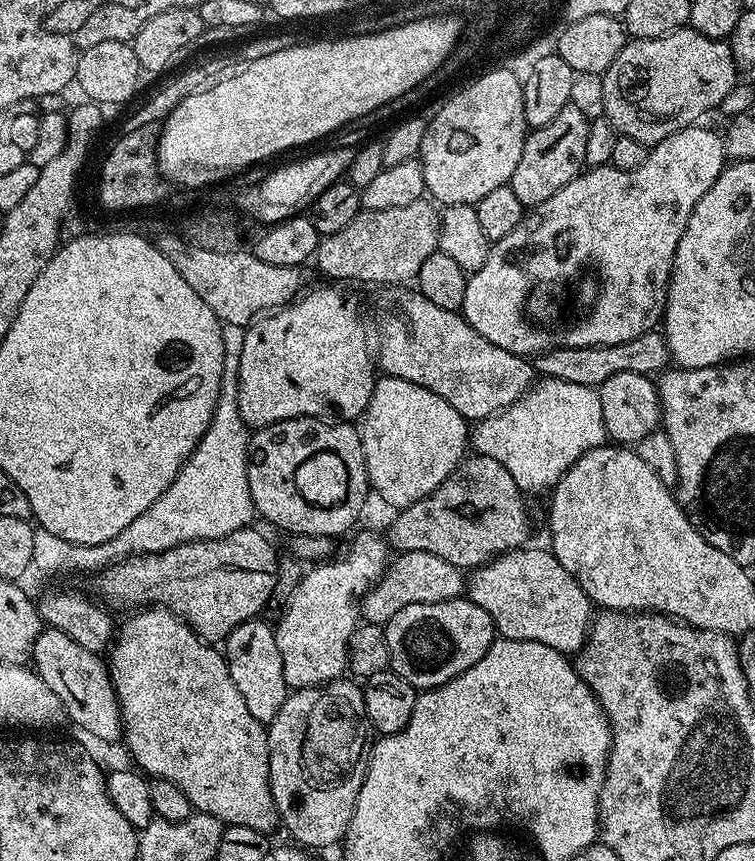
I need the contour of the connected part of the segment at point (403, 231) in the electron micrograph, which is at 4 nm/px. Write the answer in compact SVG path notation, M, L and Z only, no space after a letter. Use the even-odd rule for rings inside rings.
M421 198L410 202L410 206L394 206L394 210L361 210L338 234L320 237L314 264L332 282L361 280L364 284L404 286L415 281L422 262L437 252L439 246L440 212Z

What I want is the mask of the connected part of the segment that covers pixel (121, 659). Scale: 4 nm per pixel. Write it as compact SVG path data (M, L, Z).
M145 606L128 614L121 624L119 621L106 663L108 676L116 687L116 701L120 703L123 743L128 743L131 763L145 777L174 782L190 798L195 811L217 816L225 825L250 826L250 830L265 834L278 828L268 777L268 733L265 725L250 714L242 694L238 694L219 647L202 639L167 608Z

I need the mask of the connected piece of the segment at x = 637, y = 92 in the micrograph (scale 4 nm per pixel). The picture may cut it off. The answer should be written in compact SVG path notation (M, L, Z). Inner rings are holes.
M685 26L666 34L662 38L629 39L624 49L610 62L610 66L602 74L604 85L600 92L604 95L603 119L612 123L612 127L622 136L634 138L634 142L642 142L649 146L662 142L662 138L670 138L683 128L693 127L699 116L708 111L719 109L722 98L734 90L738 83L738 69L734 62L734 54L727 40L711 40L706 34L698 34Z

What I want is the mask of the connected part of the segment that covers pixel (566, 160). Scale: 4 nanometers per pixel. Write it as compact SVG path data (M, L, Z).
M573 102L561 110L546 126L531 129L522 146L522 158L518 158L518 167L514 169L510 187L514 194L518 194L518 202L524 204L525 209L537 208L546 198L554 198L566 182L585 171L586 165L586 134L590 134L590 116L587 116Z

